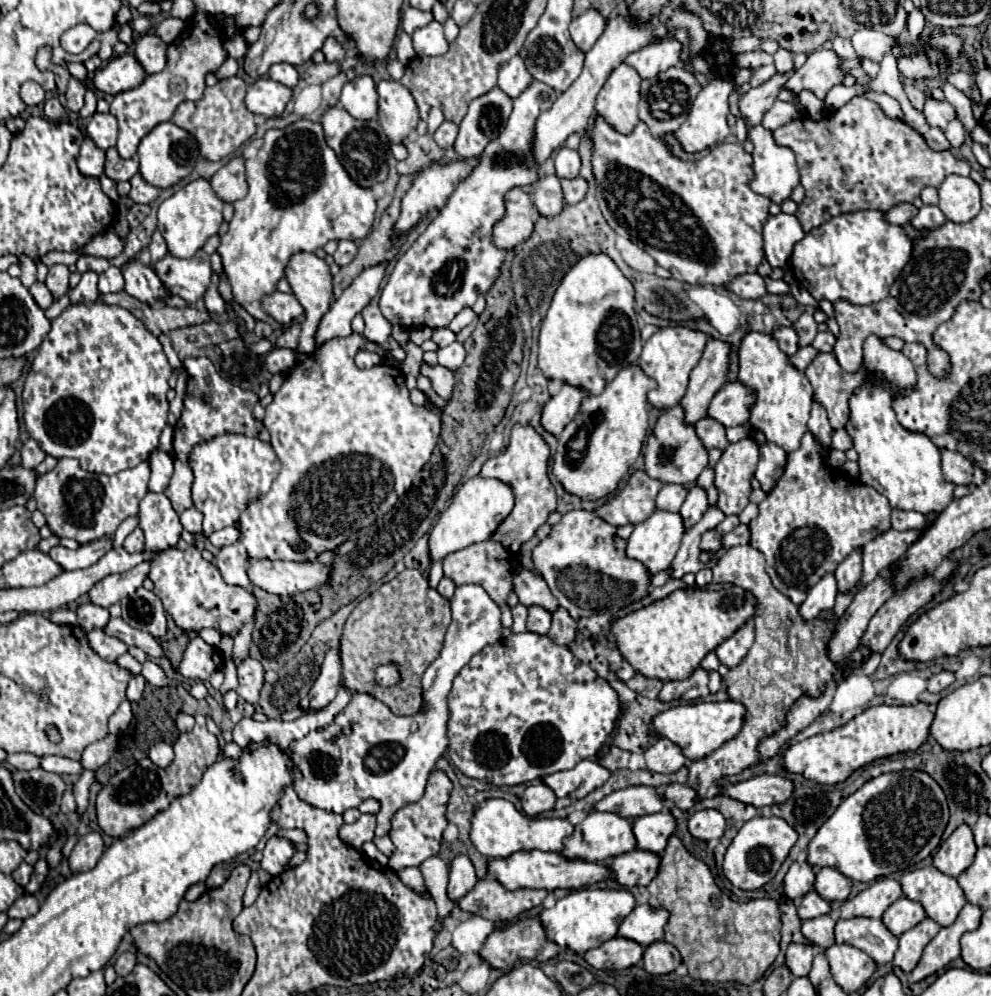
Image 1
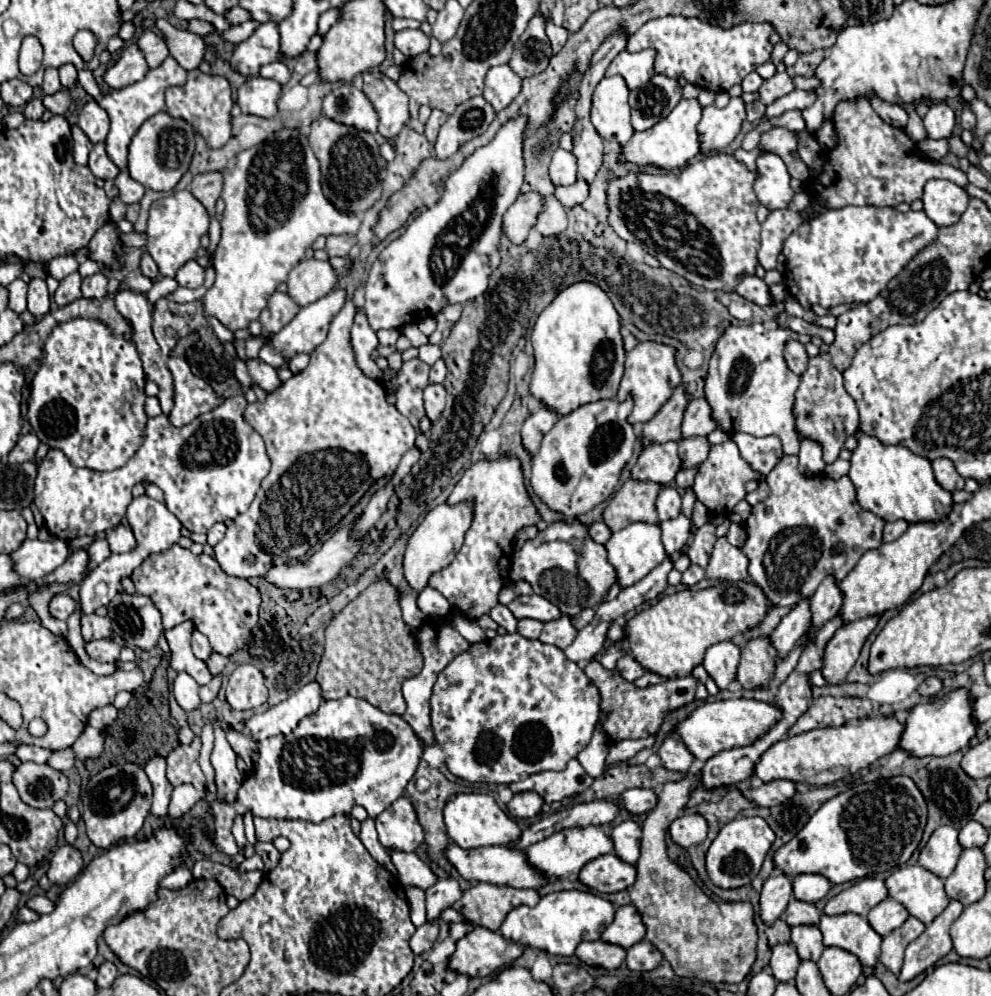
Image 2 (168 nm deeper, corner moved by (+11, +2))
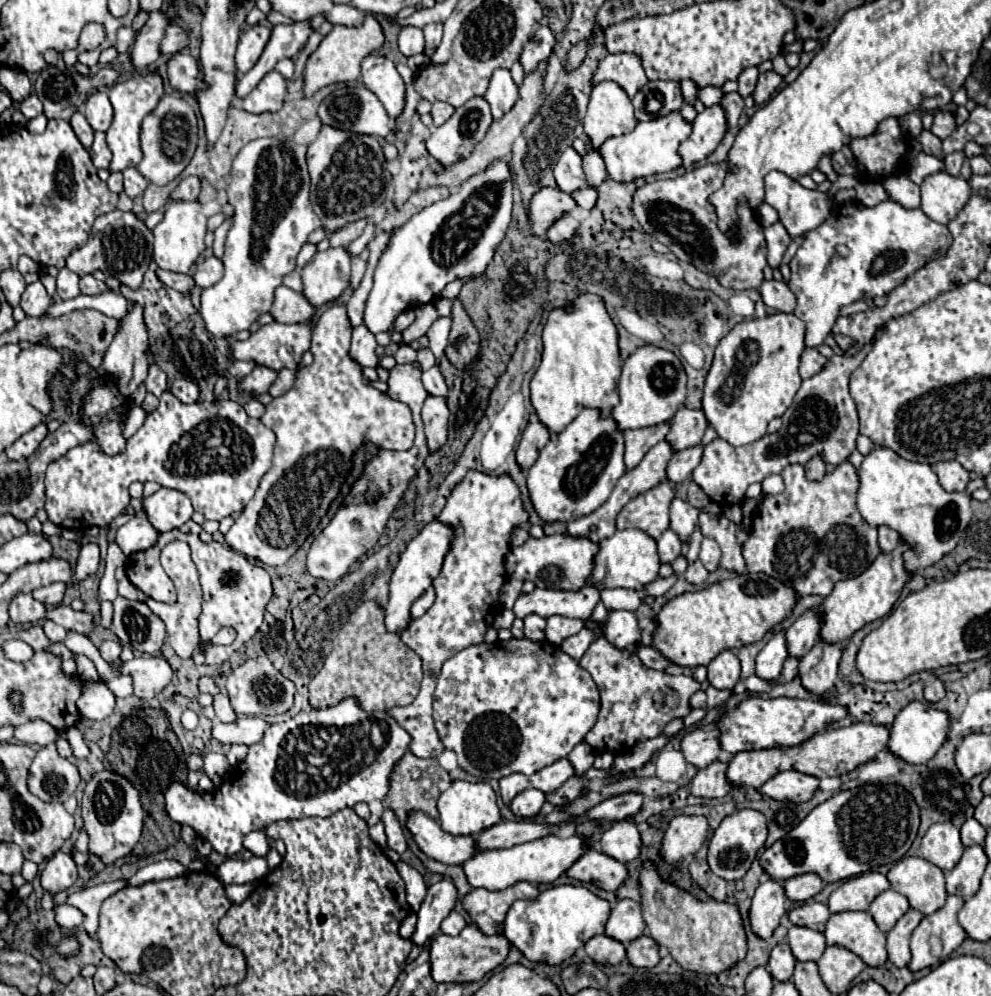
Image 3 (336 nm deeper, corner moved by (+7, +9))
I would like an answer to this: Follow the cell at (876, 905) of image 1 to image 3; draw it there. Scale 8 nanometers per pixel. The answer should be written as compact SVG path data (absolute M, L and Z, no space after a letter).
M865 872L843 882L837 890L829 896L829 910L831 912L845 912L845 910L869 910L871 902L885 890L889 890L889 880L879 872Z

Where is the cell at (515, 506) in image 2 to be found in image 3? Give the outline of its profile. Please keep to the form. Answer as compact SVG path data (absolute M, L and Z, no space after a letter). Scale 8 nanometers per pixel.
M471 470L455 486L437 520L453 528L453 546L445 556L441 574L433 580L433 606L419 620L411 620L411 624L401 632L401 640L415 650L423 662L421 690L409 706L389 710L391 718L395 718L397 724L411 736L409 752L417 758L437 758L445 750L431 716L435 680L441 674L445 660L485 640L487 628L501 612L499 590L505 582L503 560L509 552L509 536L513 528L529 520L529 514L521 504L517 484L509 476L489 476Z

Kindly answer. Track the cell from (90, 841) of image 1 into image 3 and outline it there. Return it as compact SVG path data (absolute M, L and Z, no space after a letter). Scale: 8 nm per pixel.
M57 852L41 872L41 886L51 894L65 892L75 882L77 882L77 866L73 858L63 852Z

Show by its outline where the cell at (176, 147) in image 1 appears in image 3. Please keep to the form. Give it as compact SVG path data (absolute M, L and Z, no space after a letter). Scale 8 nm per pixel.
M163 94L157 108L143 120L141 148L143 160L137 170L153 184L165 186L189 164L197 146L197 118L193 108L177 94Z

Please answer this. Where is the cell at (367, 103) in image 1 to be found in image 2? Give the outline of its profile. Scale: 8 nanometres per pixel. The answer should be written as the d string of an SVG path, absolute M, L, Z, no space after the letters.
M351 83L335 87L323 101L323 115L361 131L377 131L377 113L363 91Z

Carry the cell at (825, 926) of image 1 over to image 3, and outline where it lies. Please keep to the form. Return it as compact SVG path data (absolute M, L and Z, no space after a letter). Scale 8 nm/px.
M789 926L787 940L789 940L793 956L801 962L805 962L805 960L817 962L827 948L825 936L821 932L811 930L811 928L803 928L803 926Z

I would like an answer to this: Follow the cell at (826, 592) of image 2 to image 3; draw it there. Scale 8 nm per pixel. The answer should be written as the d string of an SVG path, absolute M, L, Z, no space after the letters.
M815 608L799 616L785 632L785 642L789 642L789 656L793 658L805 656L817 644L819 630L821 630L821 618L817 616Z

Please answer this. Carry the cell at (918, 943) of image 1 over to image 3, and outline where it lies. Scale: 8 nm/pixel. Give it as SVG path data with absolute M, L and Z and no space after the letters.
M909 910L901 916L901 920L893 926L891 932L887 932L887 954L889 960L897 966L903 968L909 964L911 960L911 952L909 952L909 938L913 934L913 930L917 928L917 924L921 922L923 914L917 910Z

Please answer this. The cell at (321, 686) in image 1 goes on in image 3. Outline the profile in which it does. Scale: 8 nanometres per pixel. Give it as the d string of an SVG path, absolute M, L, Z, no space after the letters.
M243 716L235 722L215 722L211 734L221 744L255 744L267 730L267 722L257 716Z

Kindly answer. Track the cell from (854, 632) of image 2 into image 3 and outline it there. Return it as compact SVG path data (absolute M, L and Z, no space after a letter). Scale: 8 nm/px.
M817 644L805 658L799 660L797 676L801 686L811 694L825 694L837 680L837 666L843 644Z

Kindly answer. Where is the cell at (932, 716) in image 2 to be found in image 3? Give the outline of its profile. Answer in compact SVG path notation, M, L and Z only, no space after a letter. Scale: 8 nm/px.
M909 702L893 720L891 724L891 736L887 742L887 750L895 754L897 758L905 760L907 764L925 764L933 758L933 754L941 748L941 744L947 740L949 732L949 716L941 710L927 708L921 702Z

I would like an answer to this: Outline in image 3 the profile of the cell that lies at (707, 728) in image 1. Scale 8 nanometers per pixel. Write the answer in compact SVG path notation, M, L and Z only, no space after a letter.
M747 698L737 708L721 714L719 728L721 728L721 746L731 752L743 750L765 750L765 748L783 748L783 746L799 746L801 742L809 740L813 734L823 732L831 722L839 722L847 716L845 706L837 706L831 702L819 702L813 698L799 700L799 698Z

